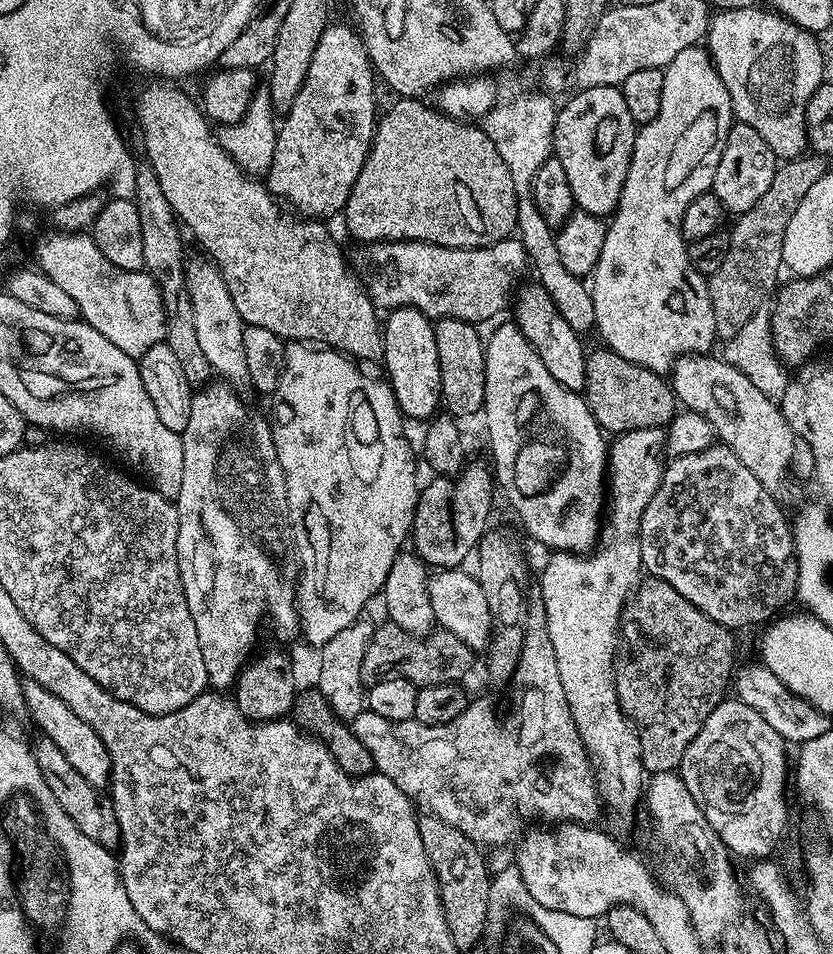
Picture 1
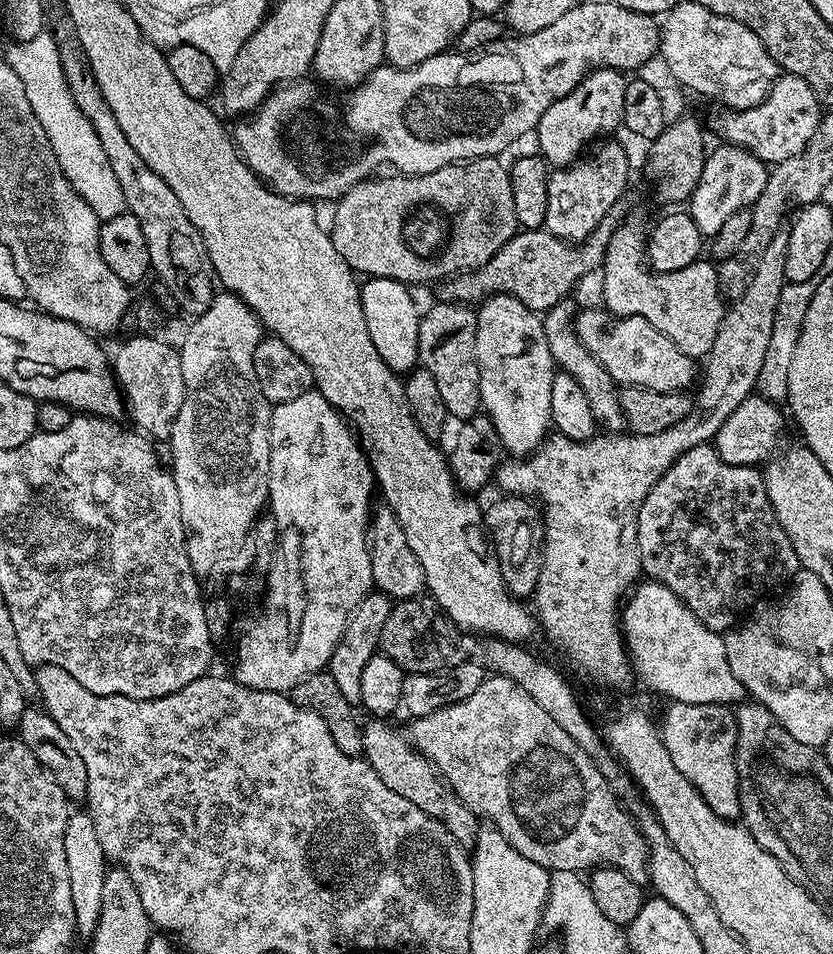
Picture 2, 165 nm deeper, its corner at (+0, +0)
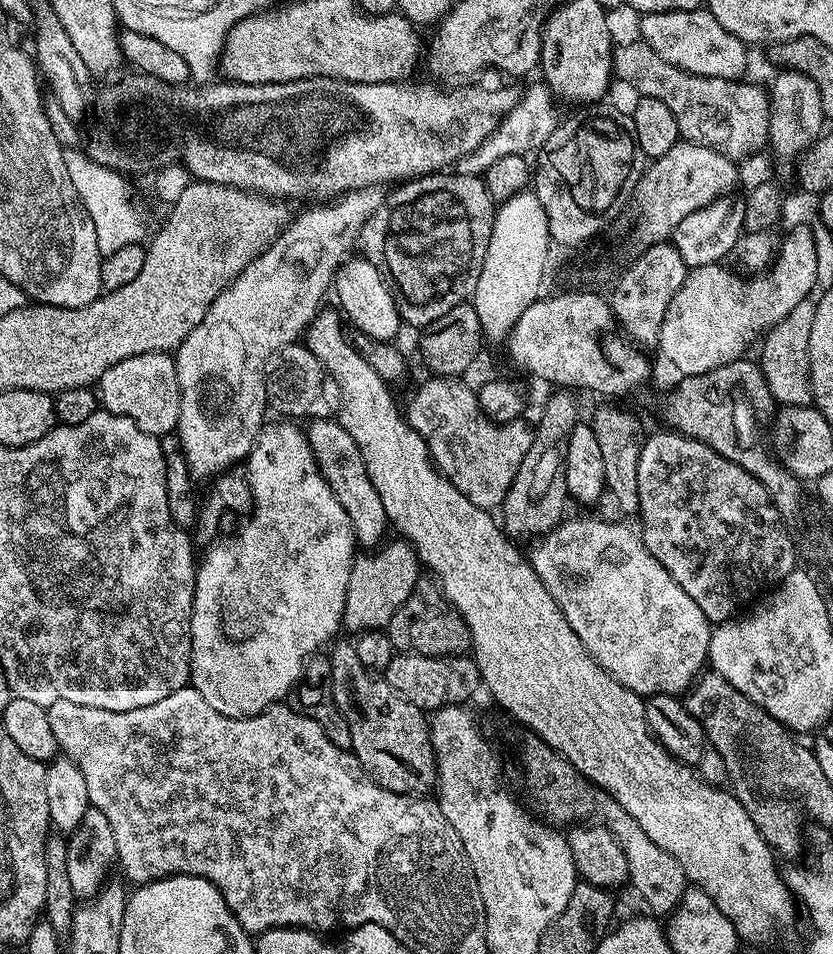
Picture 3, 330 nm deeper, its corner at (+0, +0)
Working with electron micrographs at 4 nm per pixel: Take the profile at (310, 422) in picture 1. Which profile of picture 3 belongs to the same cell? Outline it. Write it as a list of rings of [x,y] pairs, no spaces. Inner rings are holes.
[[[280,422],[284,424],[272,424],[261,428],[260,437],[256,440],[255,446],[252,448],[252,453],[249,454],[246,461],[246,467],[249,474],[250,488],[253,491],[253,506],[250,515],[247,517],[248,525],[241,530],[237,536],[228,536],[225,540],[222,538],[217,539],[210,548],[203,553],[202,559],[199,561],[196,569],[196,589],[194,590],[194,606],[192,607],[192,621],[190,622],[190,630],[192,631],[192,674],[190,677],[191,687],[198,690],[198,694],[202,694],[202,698],[206,698],[206,702],[210,702],[210,706],[214,706],[214,710],[218,710],[218,714],[226,714],[230,718],[242,718],[243,716],[253,716],[259,712],[264,711],[266,708],[270,708],[281,703],[280,700],[284,695],[291,693],[295,689],[296,685],[300,683],[304,669],[306,667],[306,661],[313,654],[319,653],[320,648],[336,631],[341,631],[342,621],[344,619],[344,603],[346,602],[346,590],[350,586],[350,570],[352,569],[352,563],[356,561],[358,555],[358,545],[356,543],[356,535],[354,530],[350,526],[350,518],[346,514],[346,510],[342,510],[342,502],[338,502],[338,498],[332,493],[332,488],[324,480],[324,476],[320,473],[320,467],[316,465],[316,456],[312,452],[311,446],[308,444],[308,437],[303,431],[300,432],[295,428],[295,423],[292,422]]]

